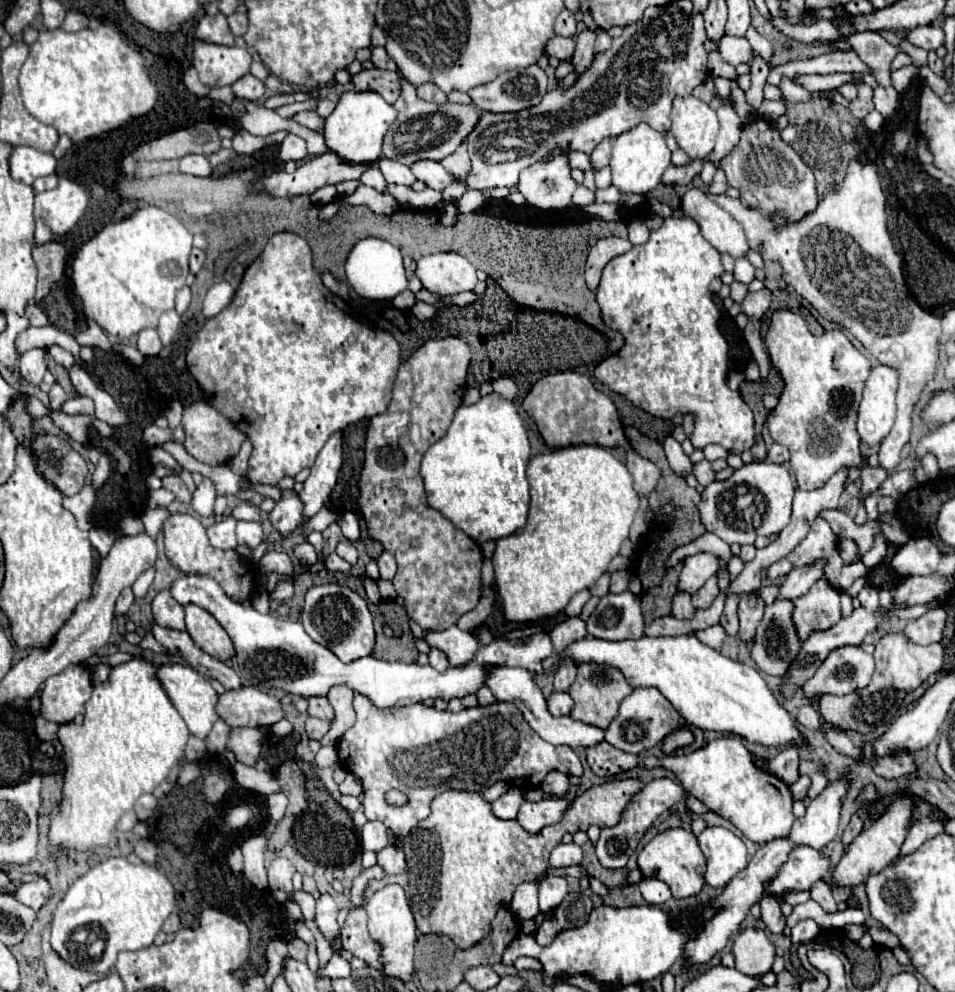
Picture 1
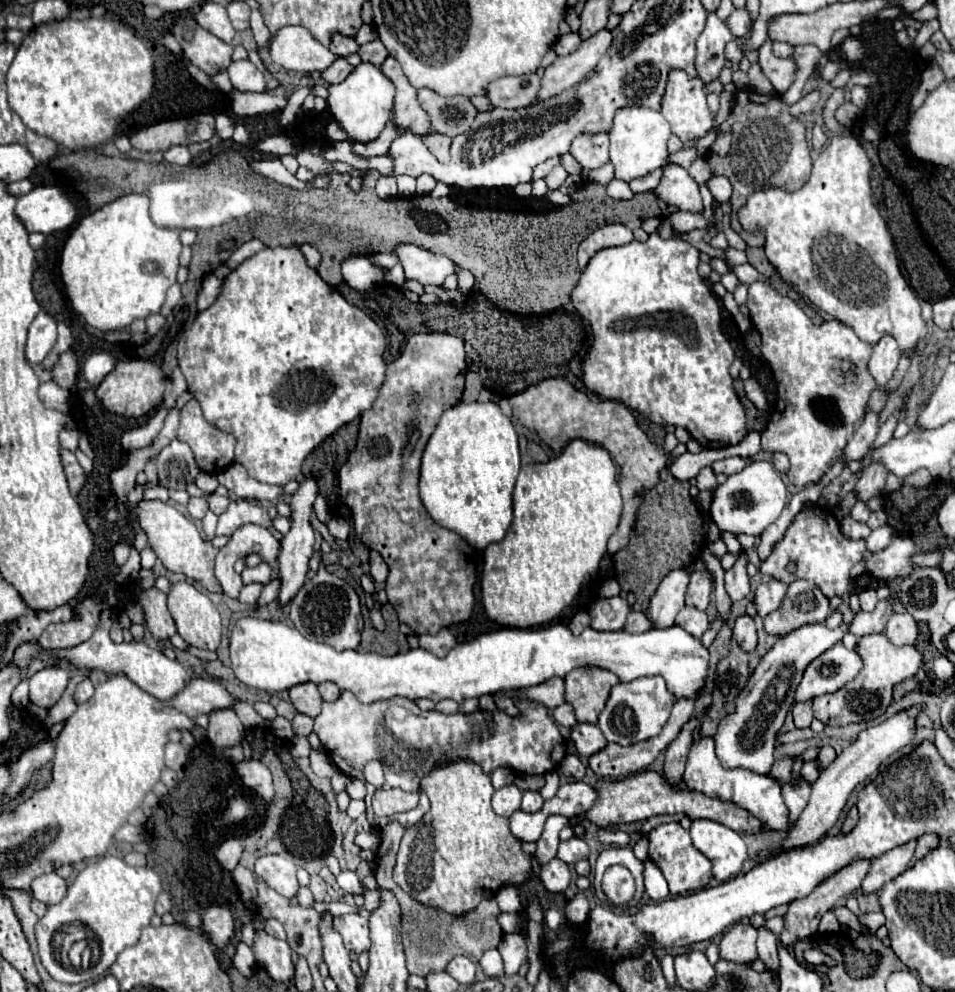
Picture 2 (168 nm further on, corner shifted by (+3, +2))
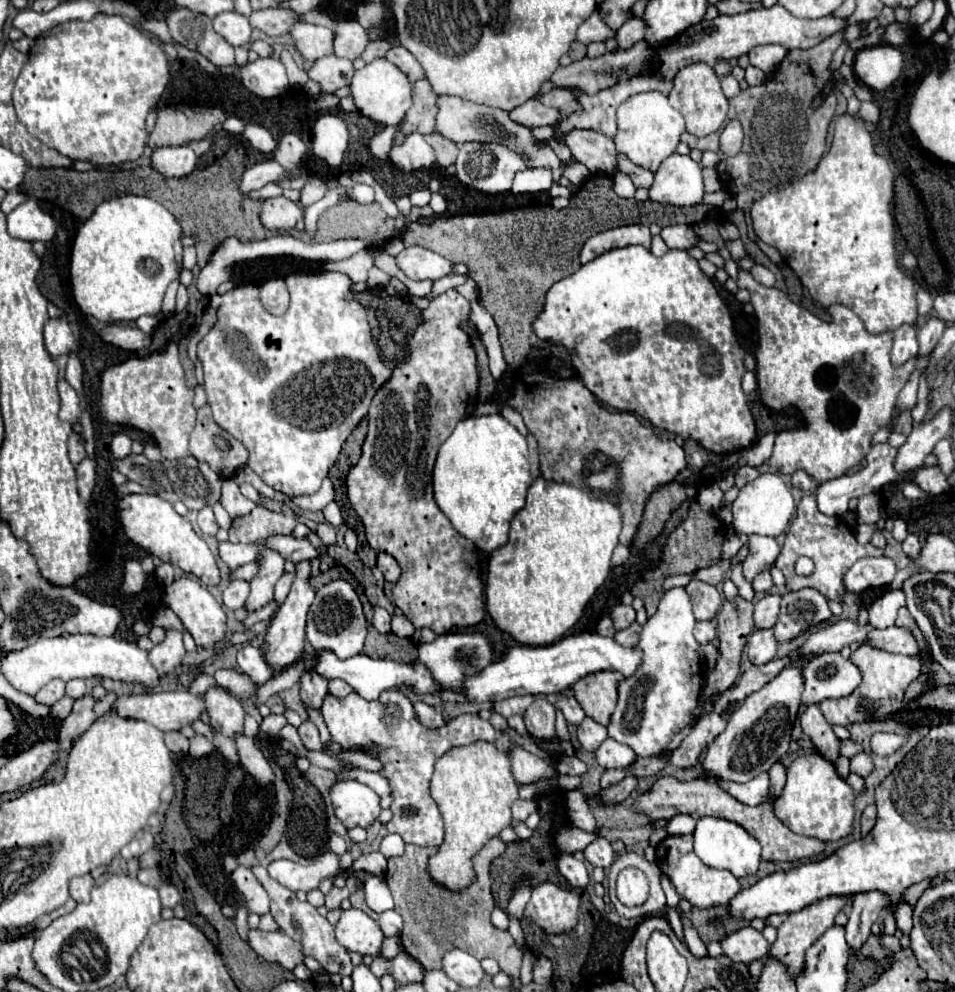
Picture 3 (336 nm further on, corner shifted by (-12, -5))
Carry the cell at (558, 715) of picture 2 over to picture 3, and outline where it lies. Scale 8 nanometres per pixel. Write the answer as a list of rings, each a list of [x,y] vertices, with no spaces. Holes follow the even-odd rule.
[[[586,717],[580,725],[578,725],[578,741],[582,745],[582,749],[586,751],[596,751],[596,747],[600,747],[600,743],[606,739],[606,727],[598,725],[594,719]]]

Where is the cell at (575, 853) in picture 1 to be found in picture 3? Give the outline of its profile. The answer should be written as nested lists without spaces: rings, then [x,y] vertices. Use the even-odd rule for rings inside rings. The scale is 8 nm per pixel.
[[[596,837],[586,849],[584,849],[584,859],[592,865],[592,867],[602,867],[602,869],[608,869],[614,861],[614,851],[612,851],[612,845],[602,839],[602,837]]]

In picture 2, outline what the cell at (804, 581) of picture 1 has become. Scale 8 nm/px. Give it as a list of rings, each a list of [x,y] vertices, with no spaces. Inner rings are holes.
[[[769,580],[765,584],[759,584],[759,588],[755,590],[755,598],[753,598],[757,614],[765,618],[773,610],[777,610],[785,592],[787,592],[787,584],[779,580]]]

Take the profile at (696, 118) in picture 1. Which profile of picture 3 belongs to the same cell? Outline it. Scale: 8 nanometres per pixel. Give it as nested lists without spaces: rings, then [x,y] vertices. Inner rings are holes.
[[[692,63],[692,65],[680,69],[674,77],[674,89],[668,99],[670,99],[672,107],[684,115],[686,131],[696,137],[706,137],[710,133],[716,133],[718,129],[722,129],[722,125],[726,121],[728,99],[724,97],[722,89],[720,89],[720,81],[714,75],[714,69],[708,67],[706,63]]]

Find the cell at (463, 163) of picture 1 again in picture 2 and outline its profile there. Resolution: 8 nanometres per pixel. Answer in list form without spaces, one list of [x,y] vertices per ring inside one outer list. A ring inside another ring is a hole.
[[[429,134],[429,136],[421,136],[423,144],[429,148],[429,152],[439,160],[439,162],[447,162],[449,156],[449,146],[451,146],[451,138],[443,136],[443,134]]]

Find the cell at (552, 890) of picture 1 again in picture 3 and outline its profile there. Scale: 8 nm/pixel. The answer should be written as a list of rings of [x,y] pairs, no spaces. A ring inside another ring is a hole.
[[[560,855],[558,859],[558,871],[560,875],[572,885],[572,887],[580,887],[584,889],[588,885],[588,871],[586,871],[586,863],[574,859],[572,855]]]

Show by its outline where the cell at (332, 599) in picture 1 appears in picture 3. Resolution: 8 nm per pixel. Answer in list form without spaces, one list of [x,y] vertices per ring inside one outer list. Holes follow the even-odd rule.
[[[336,579],[318,589],[316,599],[308,611],[308,623],[306,623],[306,637],[312,647],[328,647],[340,659],[348,659],[362,653],[366,633],[368,633],[368,621],[364,617],[360,597],[348,581]]]

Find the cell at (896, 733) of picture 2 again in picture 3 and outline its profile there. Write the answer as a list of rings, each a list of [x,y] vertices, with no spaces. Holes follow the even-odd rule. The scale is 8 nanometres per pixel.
[[[850,773],[850,777],[846,779],[846,783],[852,787],[852,791],[854,791],[854,795],[856,795],[856,797],[860,797],[860,795],[866,791],[864,777],[860,777],[860,775],[856,773]]]

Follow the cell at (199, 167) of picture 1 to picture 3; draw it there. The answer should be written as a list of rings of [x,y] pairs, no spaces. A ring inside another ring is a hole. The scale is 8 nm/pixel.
[[[160,147],[152,155],[152,167],[166,177],[182,177],[194,171],[198,163],[196,153],[188,147]]]

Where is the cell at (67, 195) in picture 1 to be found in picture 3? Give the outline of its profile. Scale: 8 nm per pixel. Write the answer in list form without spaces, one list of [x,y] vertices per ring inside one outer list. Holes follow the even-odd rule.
[[[34,199],[8,213],[8,233],[24,241],[50,241],[58,231],[58,221]]]

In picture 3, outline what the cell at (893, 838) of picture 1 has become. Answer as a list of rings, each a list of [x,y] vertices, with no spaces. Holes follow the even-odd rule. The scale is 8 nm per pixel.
[[[828,897],[828,899],[822,899],[820,903],[812,903],[808,907],[804,907],[802,911],[796,911],[796,913],[790,913],[788,919],[778,927],[778,939],[774,941],[774,945],[770,947],[770,955],[784,961],[788,965],[788,971],[792,975],[798,975],[800,973],[800,967],[804,967],[804,951],[820,937],[824,935],[824,931],[828,927],[834,925],[834,919],[836,915],[844,909],[844,905],[848,903],[848,897]]]

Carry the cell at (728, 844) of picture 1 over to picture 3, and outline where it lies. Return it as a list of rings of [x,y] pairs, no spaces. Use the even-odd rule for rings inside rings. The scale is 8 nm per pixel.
[[[702,817],[696,823],[696,831],[694,831],[694,849],[696,855],[714,869],[726,869],[730,873],[734,873],[734,877],[748,877],[748,875],[756,875],[758,865],[760,865],[760,843],[748,835],[746,829],[742,829],[740,825],[726,821],[726,819],[718,819],[718,817]]]

